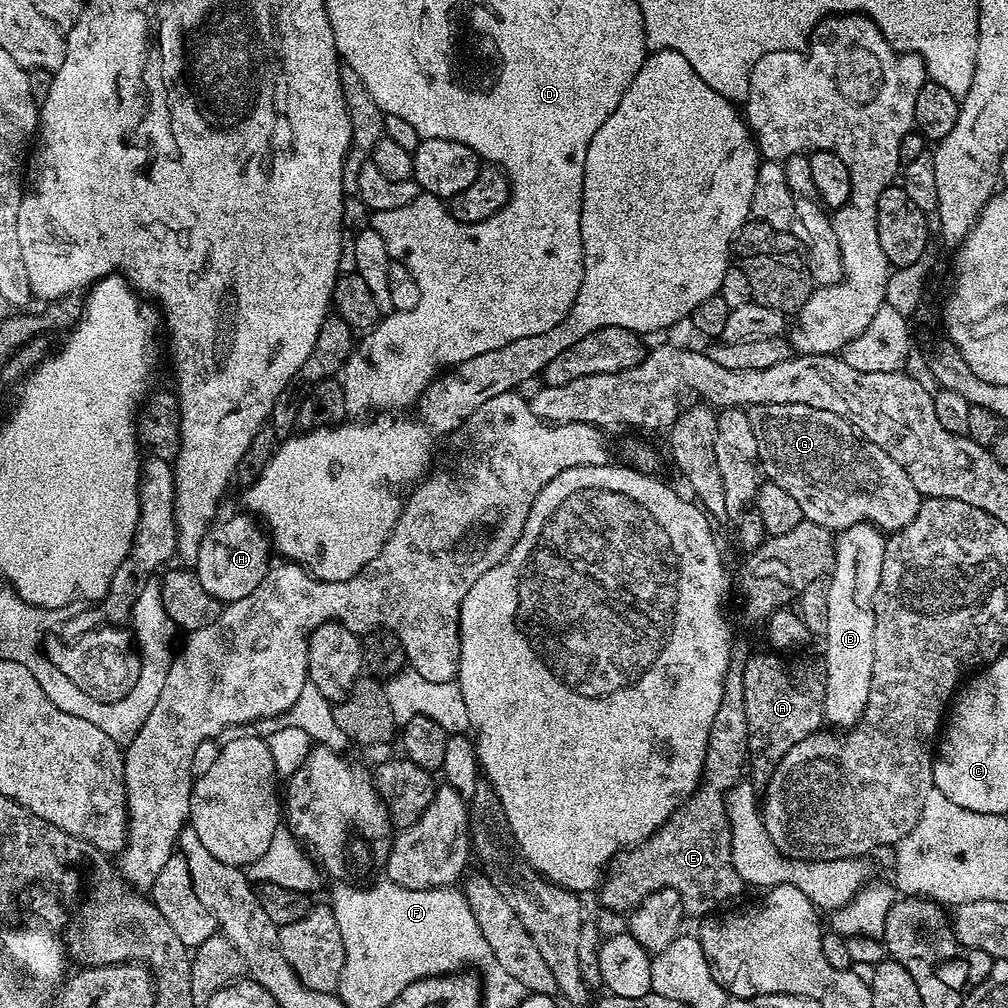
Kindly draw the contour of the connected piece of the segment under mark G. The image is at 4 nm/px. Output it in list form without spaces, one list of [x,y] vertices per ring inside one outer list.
[[[754,404],[747,413],[754,434],[758,434],[758,460],[763,475],[782,486],[782,490],[790,490],[806,520],[833,530],[867,522],[885,534],[900,532],[914,522],[922,497],[914,482],[910,482],[910,474],[886,450],[875,448],[864,439],[846,418],[805,404]]]

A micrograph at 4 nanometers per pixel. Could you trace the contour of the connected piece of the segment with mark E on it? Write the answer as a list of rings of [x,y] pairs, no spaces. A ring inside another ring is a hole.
[[[736,658],[724,675],[722,702],[718,706],[718,714],[714,714],[714,726],[710,726],[700,787],[650,839],[621,852],[612,861],[610,875],[598,889],[601,902],[610,911],[631,913],[650,894],[669,888],[680,896],[689,917],[704,918],[723,909],[727,900],[739,894],[742,881],[731,861],[731,828],[724,809],[724,795],[742,780],[740,771],[745,771],[747,758],[744,660]],[[643,872],[649,872],[652,876],[640,876]]]

